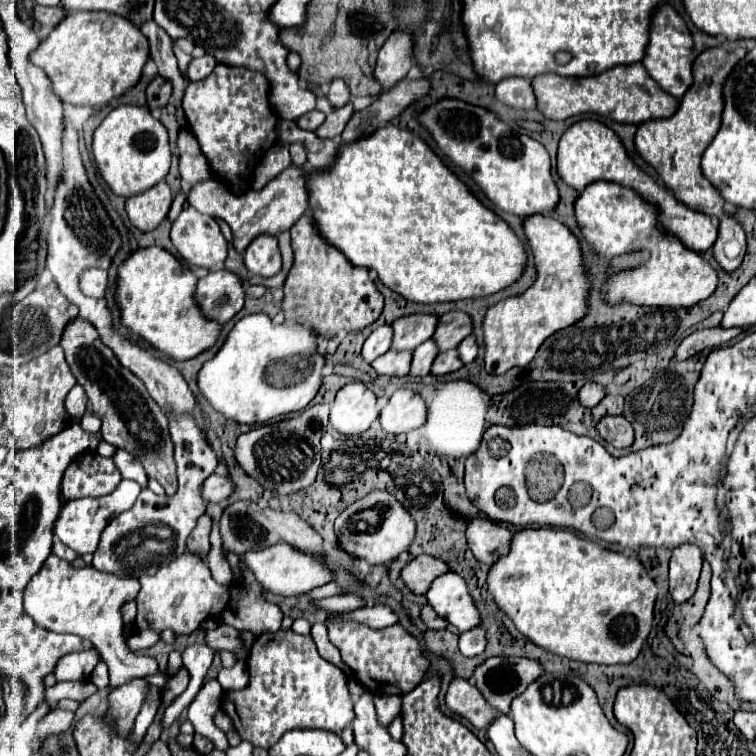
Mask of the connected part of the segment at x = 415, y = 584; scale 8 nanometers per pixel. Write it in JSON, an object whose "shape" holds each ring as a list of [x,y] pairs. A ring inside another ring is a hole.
{"shape":[[[420,555],[414,561],[410,561],[402,569],[402,579],[414,591],[416,595],[424,595],[428,591],[428,585],[432,585],[432,579],[448,573],[450,567],[442,559],[430,557],[430,555]]]}

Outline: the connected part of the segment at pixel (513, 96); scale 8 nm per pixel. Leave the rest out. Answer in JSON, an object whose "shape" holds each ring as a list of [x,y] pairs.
{"shape":[[[508,77],[496,85],[496,97],[512,107],[536,107],[536,97],[532,91],[532,79]]]}

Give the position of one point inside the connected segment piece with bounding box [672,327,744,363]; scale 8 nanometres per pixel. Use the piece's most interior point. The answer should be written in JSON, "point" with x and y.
{"point":[709,338]}

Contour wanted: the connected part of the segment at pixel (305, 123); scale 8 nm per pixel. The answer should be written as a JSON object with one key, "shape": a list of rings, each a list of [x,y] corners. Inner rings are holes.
{"shape":[[[316,109],[302,115],[296,123],[297,125],[308,131],[315,131],[325,120],[326,115]]]}

